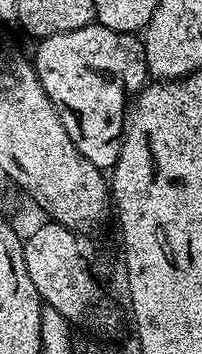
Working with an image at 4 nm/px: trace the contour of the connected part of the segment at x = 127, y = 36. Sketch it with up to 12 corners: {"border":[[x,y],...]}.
{"border":[[92,23],[49,35],[35,74],[69,139],[114,170],[142,40]]}

